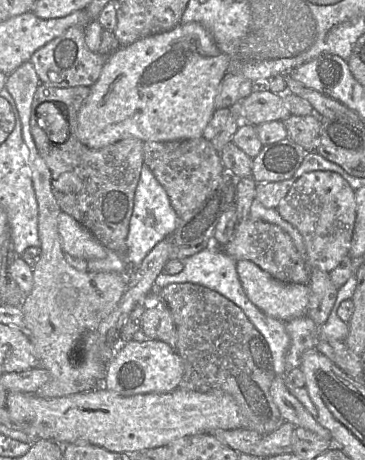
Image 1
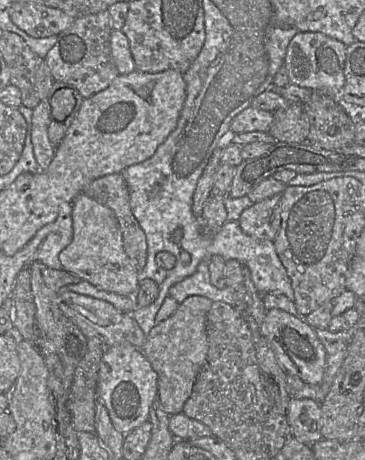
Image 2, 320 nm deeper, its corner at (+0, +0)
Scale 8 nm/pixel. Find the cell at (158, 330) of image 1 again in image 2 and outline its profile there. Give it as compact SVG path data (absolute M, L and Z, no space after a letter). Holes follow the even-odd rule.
M203 296L186 298L172 316L151 329L141 349L157 374L157 397L169 416L183 413L184 404L190 397L196 378L206 361L206 321L212 303Z

